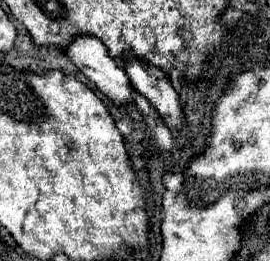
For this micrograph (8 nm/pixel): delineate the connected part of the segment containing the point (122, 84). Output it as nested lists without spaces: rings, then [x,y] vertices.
[[[77,37],[67,49],[69,61],[117,107],[135,103],[135,91],[127,73],[109,57],[107,47],[95,37]]]

